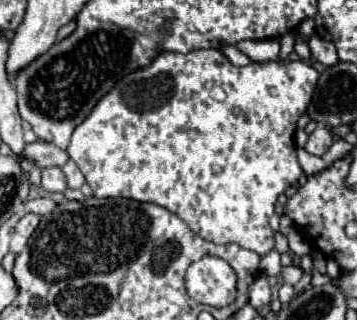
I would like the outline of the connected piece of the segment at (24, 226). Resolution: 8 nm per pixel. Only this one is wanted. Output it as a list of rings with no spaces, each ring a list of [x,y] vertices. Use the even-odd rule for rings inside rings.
[[[34,213],[24,215],[24,217],[18,221],[16,231],[18,231],[20,235],[24,235],[24,237],[30,237],[32,231],[38,227],[38,223],[40,223],[40,217],[38,217],[38,215],[34,215]]]

